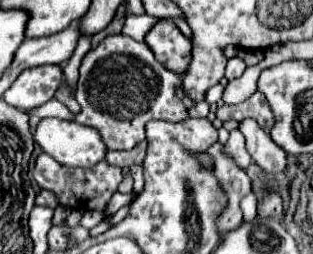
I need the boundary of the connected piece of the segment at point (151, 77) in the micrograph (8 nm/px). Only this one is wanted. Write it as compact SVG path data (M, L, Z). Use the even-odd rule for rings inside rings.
M122 34L106 36L82 58L76 90L76 102L82 106L82 112L76 116L76 122L98 130L108 150L130 150L144 140L146 122L180 122L186 118L186 108L174 94L178 84L180 76L162 66L144 42Z

